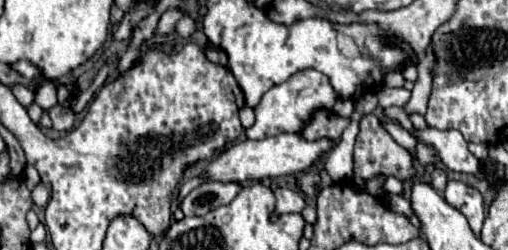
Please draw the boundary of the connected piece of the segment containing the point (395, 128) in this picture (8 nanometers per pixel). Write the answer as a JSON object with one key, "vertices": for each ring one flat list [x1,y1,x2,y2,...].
{"vertices":[[385,123,385,129,389,131,389,135,401,145,401,147,405,147,409,153,415,153,415,145,417,145,417,139,411,135,411,133,407,133,401,125,397,125,397,123]]}

